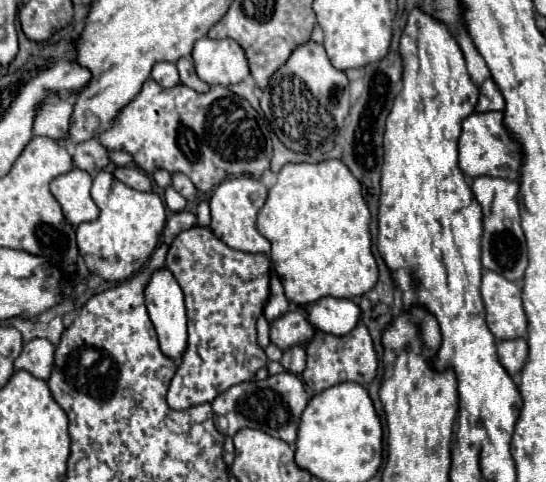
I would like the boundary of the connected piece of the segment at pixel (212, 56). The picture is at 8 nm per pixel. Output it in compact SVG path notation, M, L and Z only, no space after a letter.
M231 38L197 40L193 48L193 62L197 76L209 86L231 86L243 82L251 74L245 50Z

